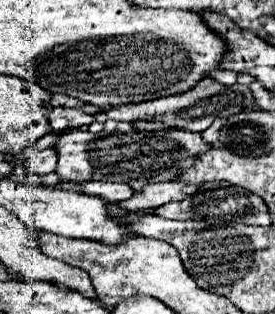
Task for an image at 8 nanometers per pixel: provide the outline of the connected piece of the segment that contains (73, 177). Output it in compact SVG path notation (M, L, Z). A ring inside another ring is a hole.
M108 120L102 132L82 132L82 130L66 130L56 142L58 152L58 168L56 174L62 182L80 184L86 180L100 182L124 182L130 184L136 192L140 192L146 184L176 180L182 170L194 166L200 154L208 152L212 146L204 142L200 132L188 130L136 130L128 122Z

